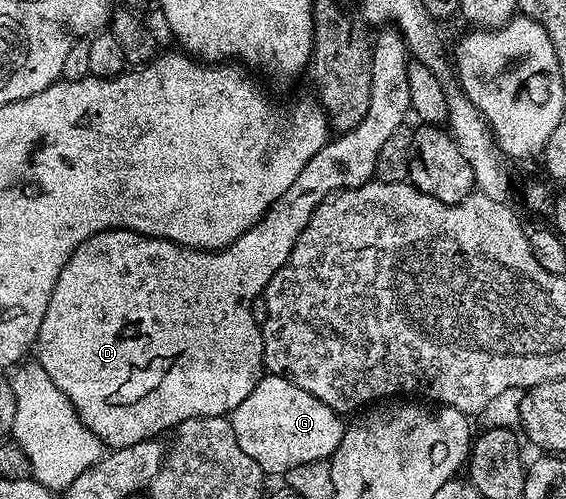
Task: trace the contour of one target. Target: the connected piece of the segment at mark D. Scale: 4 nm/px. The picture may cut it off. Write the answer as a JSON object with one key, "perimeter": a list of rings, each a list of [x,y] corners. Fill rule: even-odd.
{"perimeter":[[[382,29],[372,43],[372,81],[370,82],[370,104],[368,113],[351,131],[345,131],[333,136],[304,165],[300,177],[292,181],[292,185],[271,207],[264,213],[264,217],[248,233],[241,235],[236,241],[232,241],[230,247],[223,251],[198,251],[194,247],[181,247],[179,243],[173,243],[167,239],[154,239],[151,235],[141,235],[135,231],[101,231],[88,241],[84,241],[68,257],[64,269],[60,269],[60,277],[56,277],[56,289],[52,289],[52,297],[48,301],[48,309],[44,313],[44,321],[38,330],[38,341],[36,344],[36,361],[52,377],[56,389],[68,397],[68,401],[76,409],[80,421],[90,432],[96,436],[107,448],[117,449],[136,445],[145,439],[158,439],[161,431],[173,432],[184,421],[195,419],[196,417],[216,417],[217,415],[229,416],[252,393],[252,389],[264,374],[264,364],[262,361],[262,328],[259,320],[254,320],[254,302],[259,302],[260,296],[265,292],[268,281],[272,281],[274,274],[288,261],[300,233],[304,233],[304,225],[316,213],[316,209],[326,200],[329,195],[336,191],[348,187],[358,187],[362,183],[369,183],[375,178],[376,157],[380,153],[380,148],[384,146],[384,141],[396,133],[398,127],[407,122],[410,111],[410,98],[408,97],[408,52],[406,50],[406,40],[394,29]]]}

